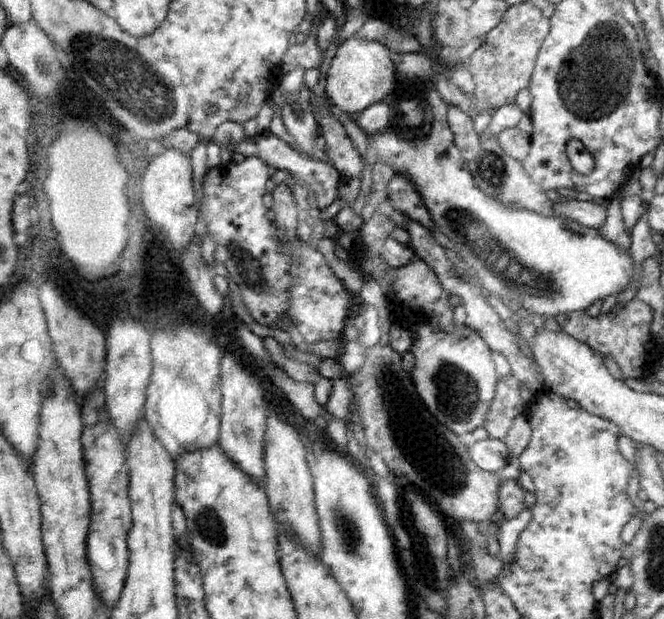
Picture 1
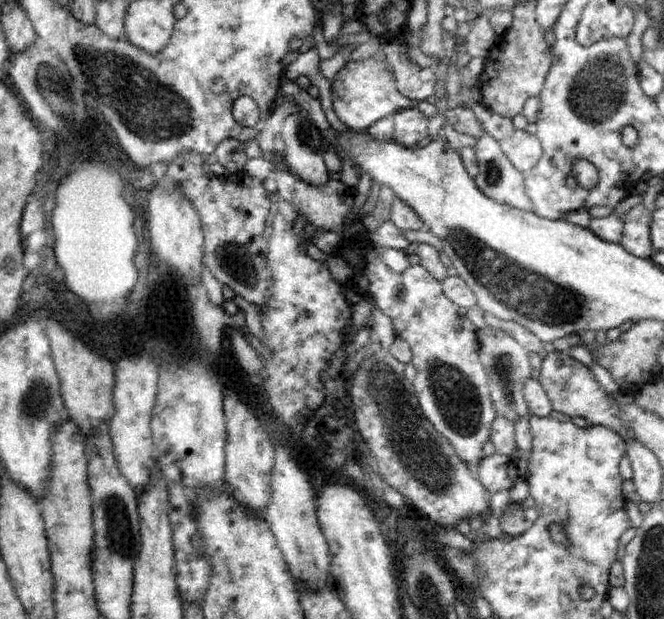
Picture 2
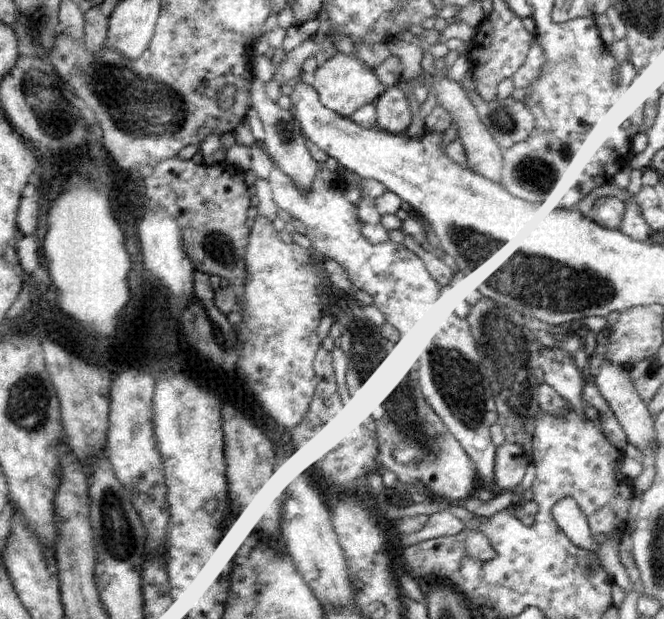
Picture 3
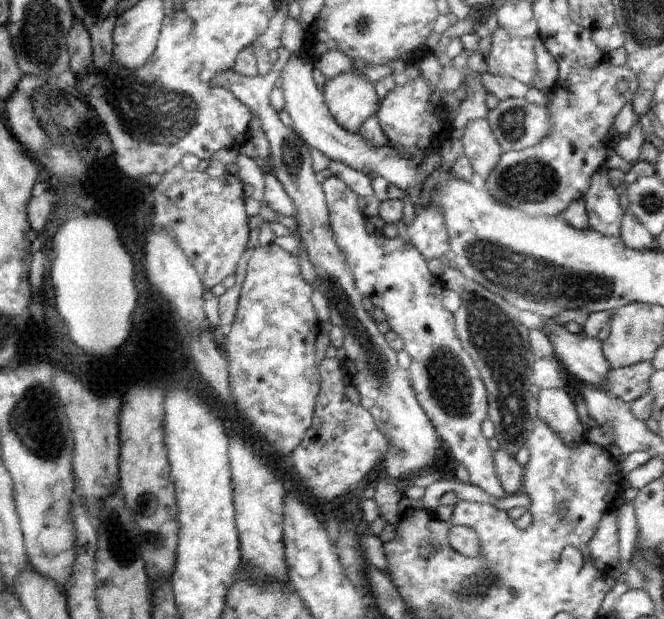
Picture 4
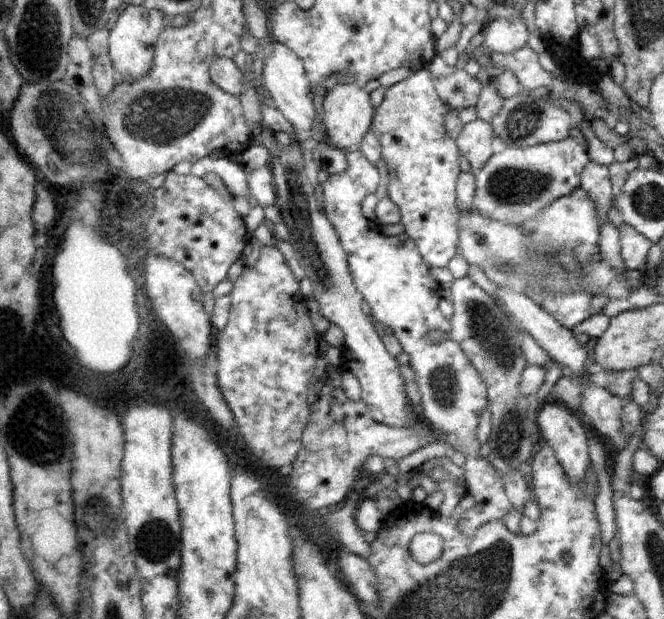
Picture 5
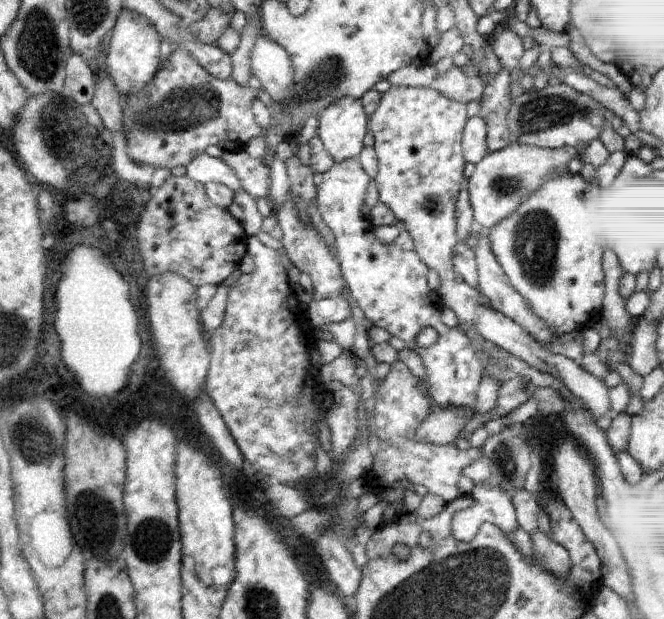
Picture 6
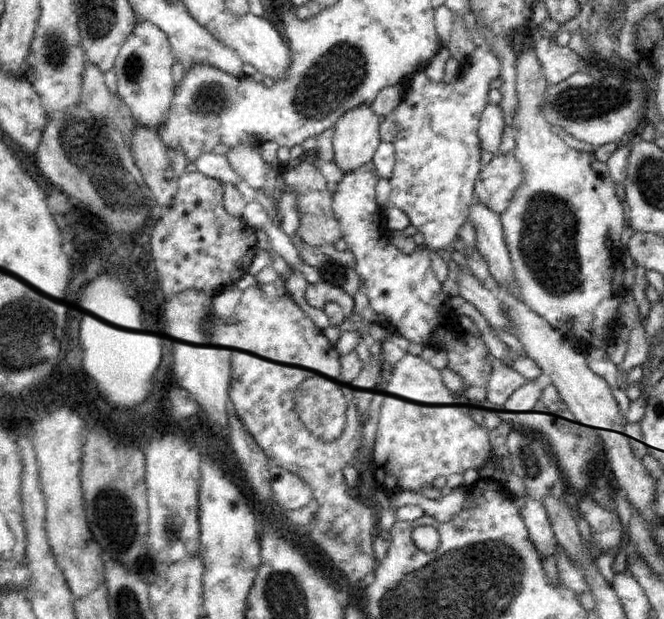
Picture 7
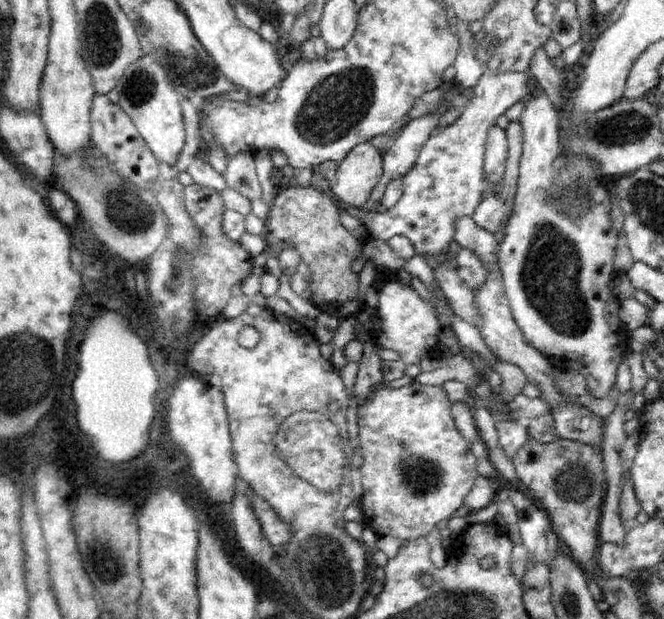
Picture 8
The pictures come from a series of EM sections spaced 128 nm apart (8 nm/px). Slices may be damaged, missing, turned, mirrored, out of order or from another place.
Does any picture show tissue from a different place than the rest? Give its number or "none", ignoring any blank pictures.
none

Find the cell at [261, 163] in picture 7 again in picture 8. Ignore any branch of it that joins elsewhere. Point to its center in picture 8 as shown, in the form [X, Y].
[241, 176]

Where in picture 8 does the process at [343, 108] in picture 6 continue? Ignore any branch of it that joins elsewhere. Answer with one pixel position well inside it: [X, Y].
[356, 179]

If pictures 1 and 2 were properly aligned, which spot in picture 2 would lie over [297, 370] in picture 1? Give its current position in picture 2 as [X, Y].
[300, 382]

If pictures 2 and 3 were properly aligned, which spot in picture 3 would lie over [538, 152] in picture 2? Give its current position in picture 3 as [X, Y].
[523, 129]

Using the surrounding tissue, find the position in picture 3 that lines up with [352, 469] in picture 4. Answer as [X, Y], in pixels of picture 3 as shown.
[360, 475]

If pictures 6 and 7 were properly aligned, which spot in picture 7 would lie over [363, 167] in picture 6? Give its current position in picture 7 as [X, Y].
[380, 164]

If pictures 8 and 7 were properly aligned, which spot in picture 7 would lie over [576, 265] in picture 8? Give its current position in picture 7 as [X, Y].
[571, 235]

